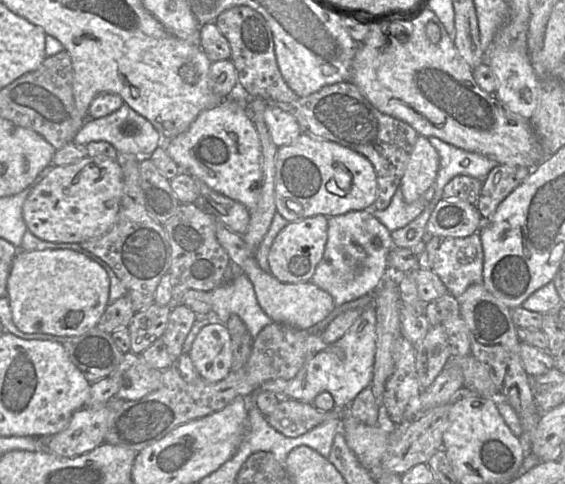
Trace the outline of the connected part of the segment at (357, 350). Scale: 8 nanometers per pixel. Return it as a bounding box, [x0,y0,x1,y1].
[247,306,376,413]

